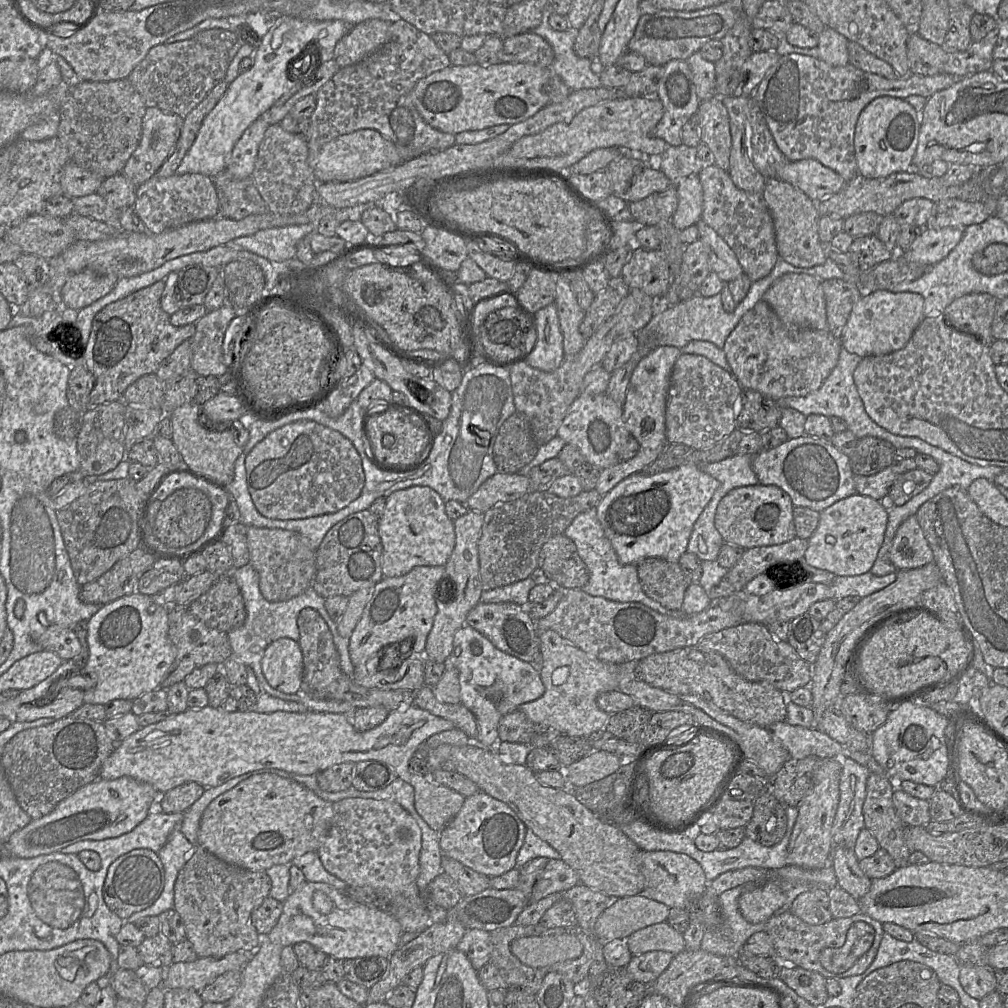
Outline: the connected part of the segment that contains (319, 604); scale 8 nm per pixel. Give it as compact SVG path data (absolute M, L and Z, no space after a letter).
M250 563L238 569L234 569L232 575L234 576L243 597L247 617L242 627L228 632L229 643L233 657L242 662L246 667L253 669L262 691L265 691L271 696L286 700L286 693L273 688L266 680L262 671L262 659L267 646L279 638L288 637L299 642L300 633L297 620L300 611L304 608L313 608L326 621L333 634L334 643L339 653L340 666L345 674L350 677L353 676L354 665L349 655L349 638L344 638L339 635L337 622L329 616L325 608L326 598L320 596L310 586L303 593L290 600L271 602L265 599L262 595L259 587L259 574Z

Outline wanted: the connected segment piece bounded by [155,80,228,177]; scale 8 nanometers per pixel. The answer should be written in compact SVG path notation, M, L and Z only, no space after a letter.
M224 80L218 82L207 93L204 99L184 117L183 125L176 145L155 175L169 177L176 173L182 159L192 146L203 119L213 109L225 93L227 87L228 83Z

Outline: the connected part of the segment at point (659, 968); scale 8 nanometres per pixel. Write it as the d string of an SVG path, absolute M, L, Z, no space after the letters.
M649 951L633 956L626 969L634 980L651 985L668 968L674 956L666 951Z

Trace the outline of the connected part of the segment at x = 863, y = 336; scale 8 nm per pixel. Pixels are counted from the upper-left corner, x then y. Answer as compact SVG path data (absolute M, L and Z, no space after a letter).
M878 290L863 293L853 307L840 337L842 347L862 358L902 349L924 318L923 306L923 297L914 292L892 293L889 290Z

